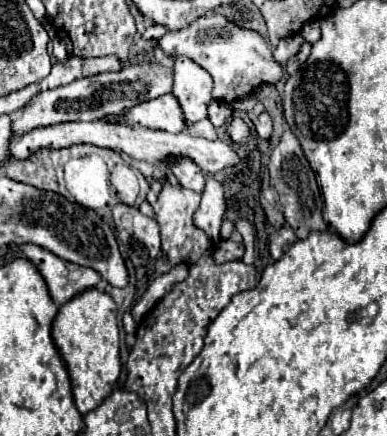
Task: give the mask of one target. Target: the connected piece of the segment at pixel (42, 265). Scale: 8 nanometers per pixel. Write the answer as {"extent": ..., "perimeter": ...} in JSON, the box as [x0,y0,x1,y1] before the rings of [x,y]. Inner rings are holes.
{"extent":[16,244,100,306],"perimeter":[[[22,244],[16,246],[16,250],[38,268],[56,306],[62,306],[86,288],[94,288],[100,280],[100,274],[92,268],[66,262],[36,244]]]}

